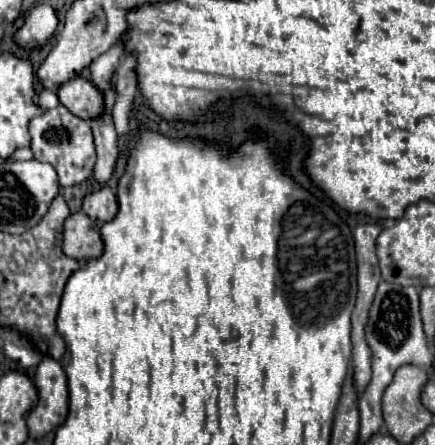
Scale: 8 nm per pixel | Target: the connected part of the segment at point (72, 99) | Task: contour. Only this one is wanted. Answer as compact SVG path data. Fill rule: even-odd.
M77 77L61 85L57 91L57 97L73 115L85 121L99 119L105 113L103 93L99 93L99 89L83 77Z

